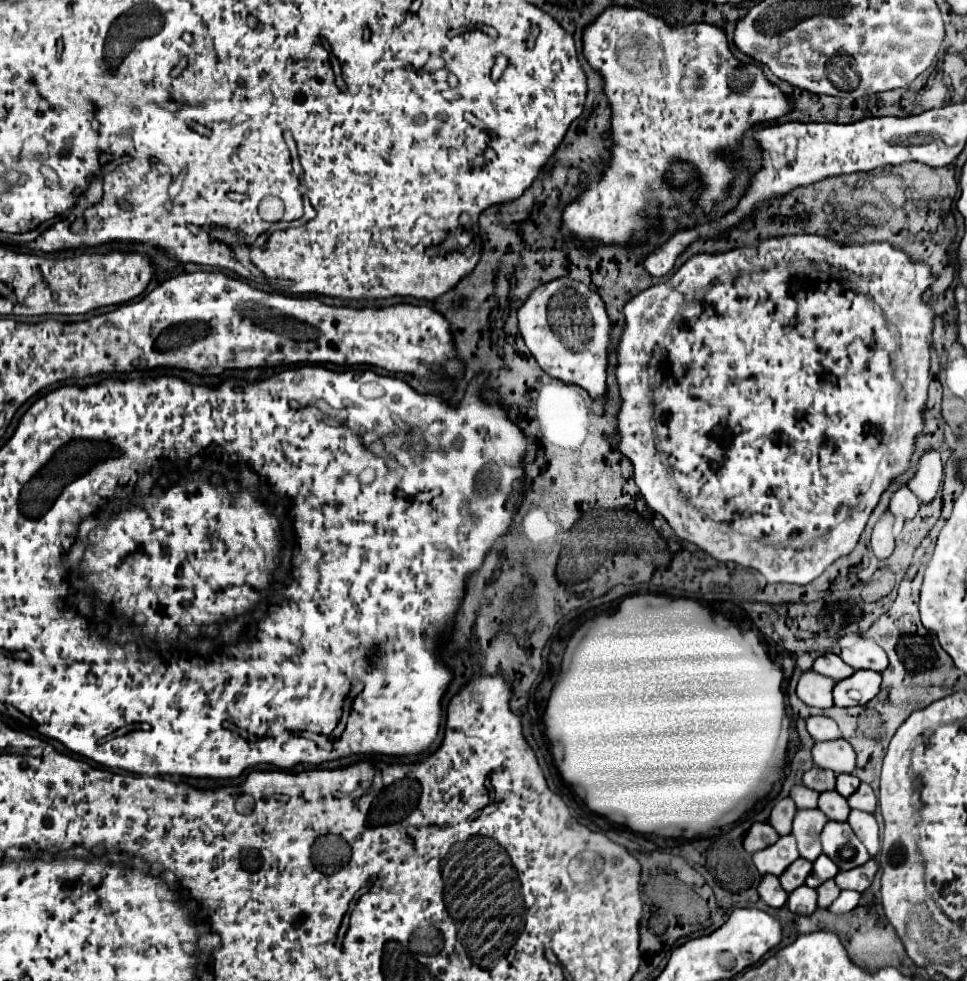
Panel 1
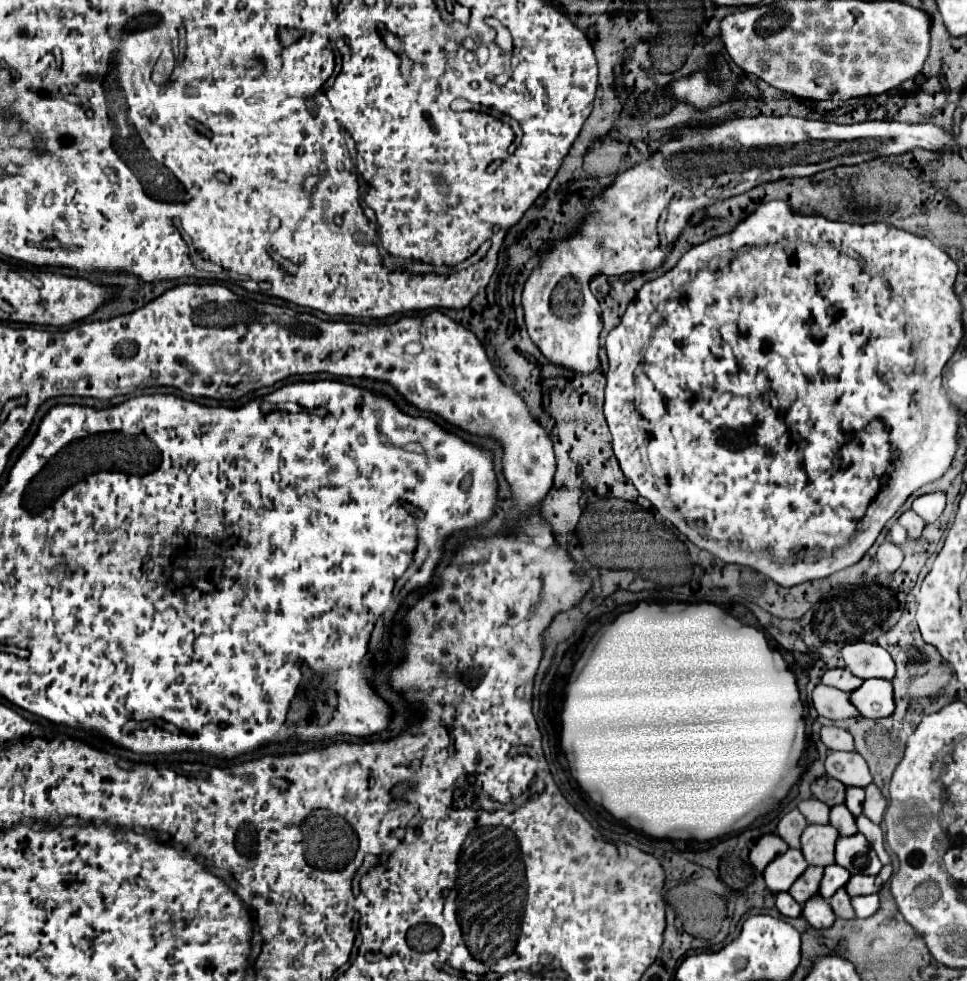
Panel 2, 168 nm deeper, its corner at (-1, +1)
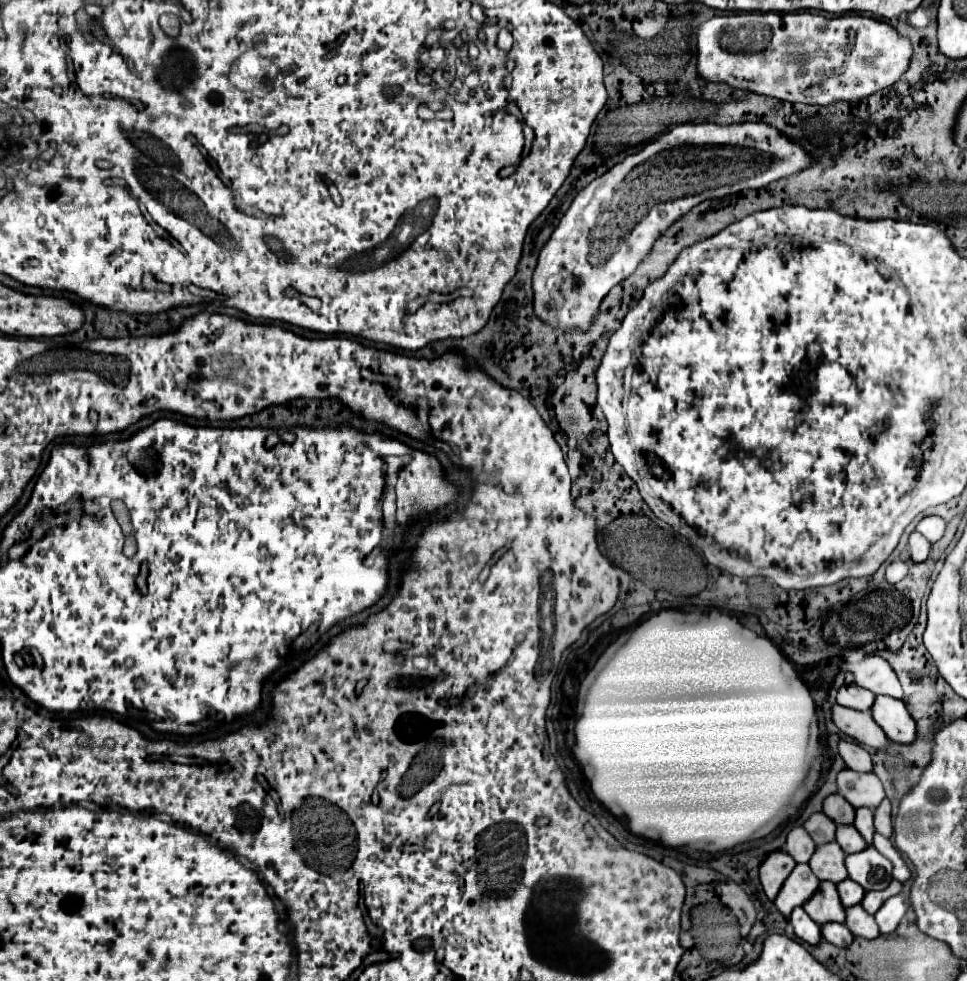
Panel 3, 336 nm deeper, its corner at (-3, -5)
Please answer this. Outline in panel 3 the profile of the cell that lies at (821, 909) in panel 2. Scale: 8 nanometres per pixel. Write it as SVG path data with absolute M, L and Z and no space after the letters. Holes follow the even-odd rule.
M835 922L821 926L821 932L823 932L823 938L825 938L827 942L831 942L831 944L835 944L835 946L839 946L839 948L847 948L847 946L853 942L853 938L855 938L855 936L845 928L845 924L835 924Z

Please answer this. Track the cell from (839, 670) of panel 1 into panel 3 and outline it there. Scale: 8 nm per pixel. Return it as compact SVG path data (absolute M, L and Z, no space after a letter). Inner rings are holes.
M849 684L849 686L839 688L837 702L841 706L847 706L847 708L853 708L853 710L859 710L859 712L869 712L873 702L875 702L875 694L871 694L869 690L863 690L861 686Z

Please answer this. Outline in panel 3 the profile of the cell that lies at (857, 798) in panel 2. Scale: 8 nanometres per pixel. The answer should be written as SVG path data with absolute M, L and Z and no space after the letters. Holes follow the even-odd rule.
M857 808L855 814L855 822L853 826L859 830L859 834L863 836L863 840L867 842L867 846L871 846L871 838L875 834L875 826L873 826L873 812L869 808Z

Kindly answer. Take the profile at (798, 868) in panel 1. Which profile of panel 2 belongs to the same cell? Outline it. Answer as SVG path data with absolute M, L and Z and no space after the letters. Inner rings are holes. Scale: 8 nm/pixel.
M809 866L809 868L793 882L793 888L789 888L789 894L791 894L799 904L803 904L805 900L809 900L811 896L815 896L815 894L819 892L821 876L823 876L823 868Z

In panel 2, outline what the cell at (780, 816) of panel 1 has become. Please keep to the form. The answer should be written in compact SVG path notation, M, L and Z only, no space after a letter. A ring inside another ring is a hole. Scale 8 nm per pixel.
M795 808L791 812L787 812L779 824L777 824L777 834L791 846L791 848L799 848L799 836L803 832L803 828L807 826L805 816L801 816L801 812Z

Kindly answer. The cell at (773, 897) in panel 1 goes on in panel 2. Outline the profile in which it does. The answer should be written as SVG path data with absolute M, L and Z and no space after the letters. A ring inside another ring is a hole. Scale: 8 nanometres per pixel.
M779 892L775 896L775 906L783 916L801 916L801 904L797 904L787 892Z

